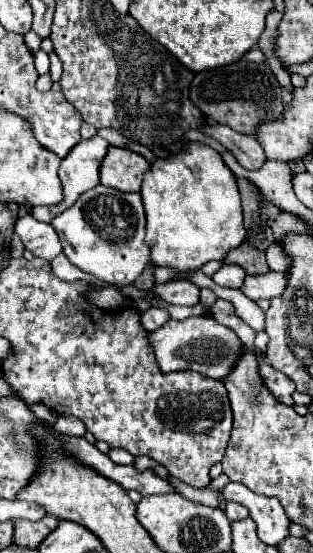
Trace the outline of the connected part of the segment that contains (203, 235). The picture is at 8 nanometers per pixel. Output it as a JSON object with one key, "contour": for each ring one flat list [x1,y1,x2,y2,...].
{"contour":[[201,142,187,144,185,150,175,156,157,158,151,164,149,172,145,174,141,196,143,196,143,206,147,214,145,244,151,248,153,266,167,266,175,270,197,270,205,262,223,260,229,250,237,248,245,240,247,230,243,226,241,196,239,196,233,172,225,166,219,152,215,152,213,148]]}

